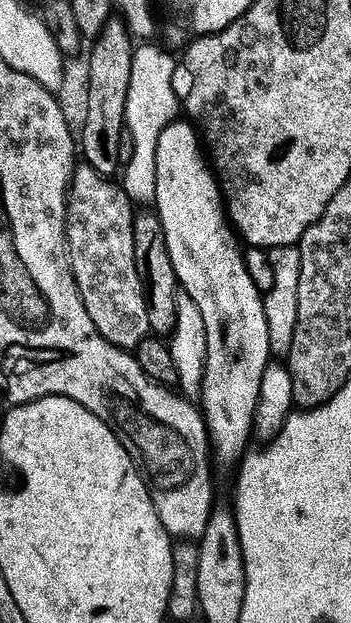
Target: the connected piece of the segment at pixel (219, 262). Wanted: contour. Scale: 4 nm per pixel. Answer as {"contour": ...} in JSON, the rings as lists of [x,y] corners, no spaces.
{"contour":[[[172,123],[158,140],[154,211],[164,227],[181,289],[194,300],[205,323],[208,353],[202,361],[204,385],[199,403],[208,426],[210,452],[219,467],[235,469],[249,451],[248,439],[254,436],[262,374],[273,359],[270,330],[264,296],[250,278],[244,252],[228,219],[221,181],[210,167],[197,129],[191,123],[180,123]]]}

